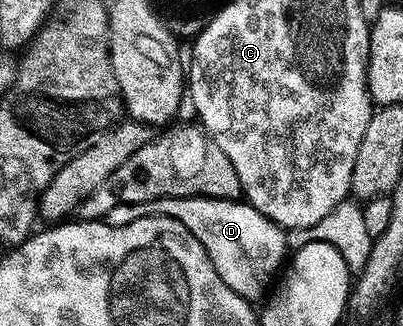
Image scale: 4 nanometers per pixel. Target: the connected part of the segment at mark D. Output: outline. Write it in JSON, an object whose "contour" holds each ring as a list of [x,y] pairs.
{"contour":[[[162,198],[156,202],[142,202],[136,206],[125,204],[121,208],[113,208],[113,212],[109,212],[105,220],[110,226],[124,226],[150,214],[164,214],[185,224],[185,228],[189,228],[191,235],[205,248],[213,268],[217,268],[217,276],[221,276],[221,280],[225,280],[225,284],[229,284],[229,288],[233,288],[237,296],[248,300],[259,297],[262,299],[268,293],[267,285],[270,284],[271,277],[280,273],[289,254],[287,231],[243,200]]]}

